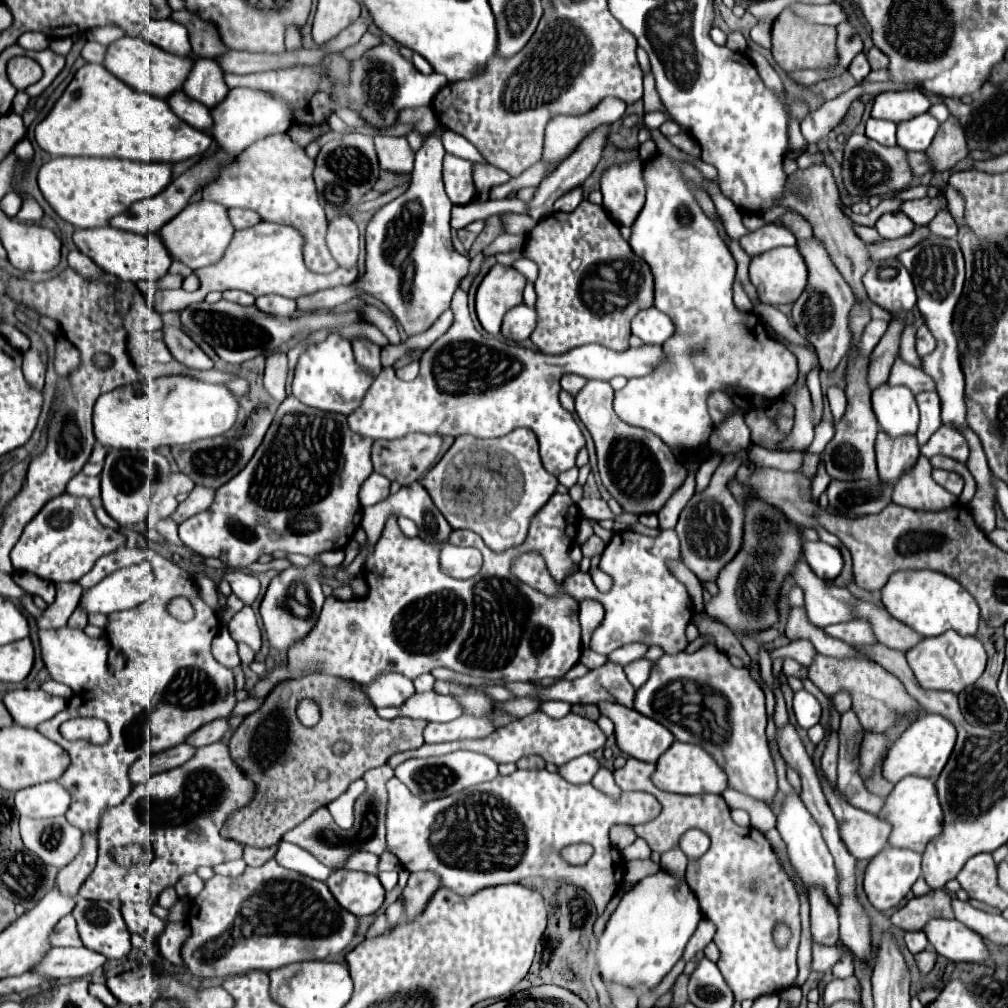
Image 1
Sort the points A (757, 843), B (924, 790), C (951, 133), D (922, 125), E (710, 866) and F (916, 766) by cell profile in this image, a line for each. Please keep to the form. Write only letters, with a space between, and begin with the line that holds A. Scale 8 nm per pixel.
A E
B
C
D
F

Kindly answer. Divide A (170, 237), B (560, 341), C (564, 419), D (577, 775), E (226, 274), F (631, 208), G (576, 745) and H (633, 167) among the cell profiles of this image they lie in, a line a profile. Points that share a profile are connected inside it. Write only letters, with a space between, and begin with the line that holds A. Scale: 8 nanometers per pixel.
A
B
C
D
E
F H
G

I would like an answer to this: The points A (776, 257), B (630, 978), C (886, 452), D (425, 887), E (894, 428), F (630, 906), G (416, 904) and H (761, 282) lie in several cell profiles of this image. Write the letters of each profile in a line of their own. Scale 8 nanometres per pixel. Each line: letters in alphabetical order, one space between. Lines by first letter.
A H
B F
C
D G
E

